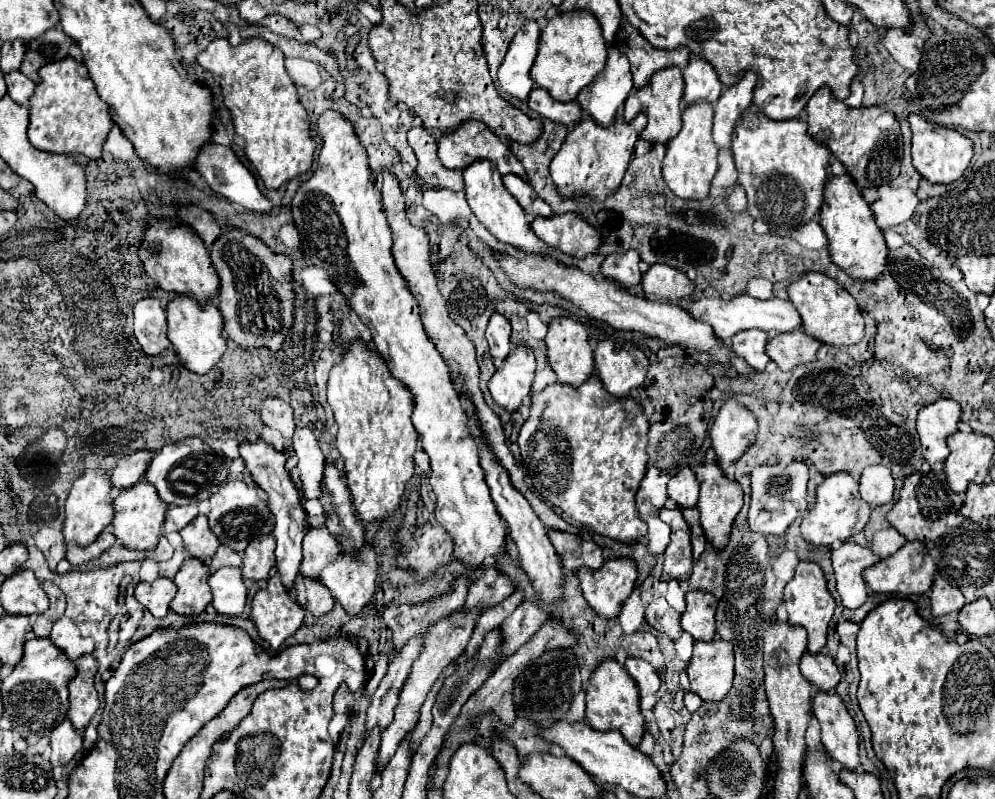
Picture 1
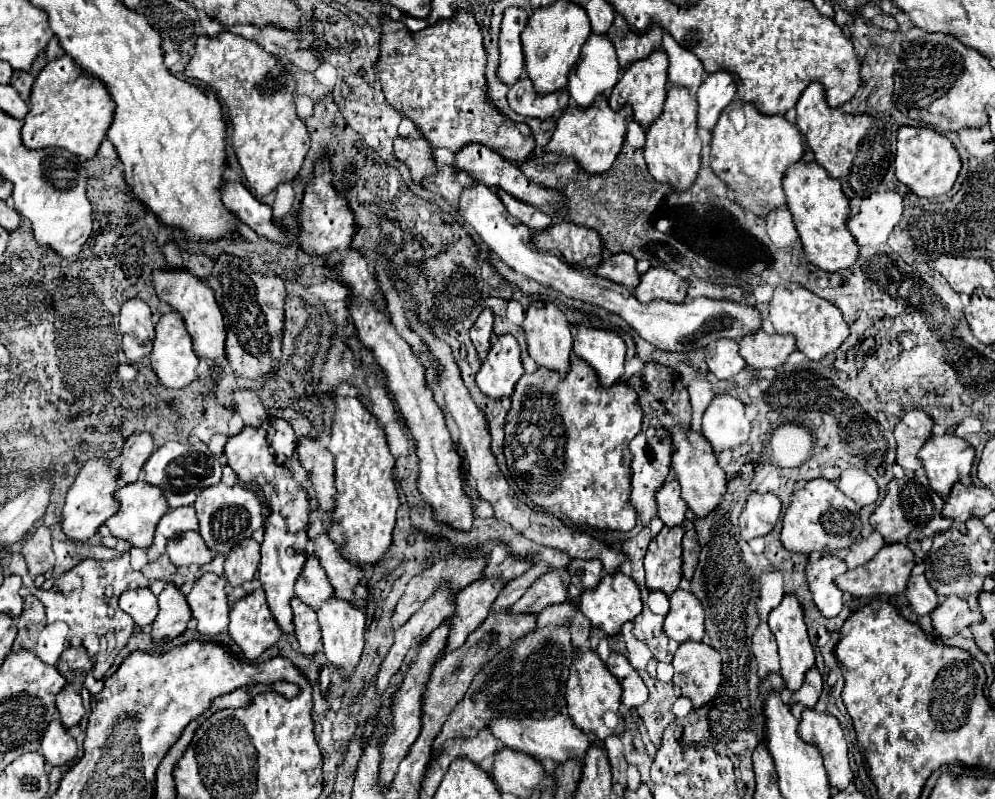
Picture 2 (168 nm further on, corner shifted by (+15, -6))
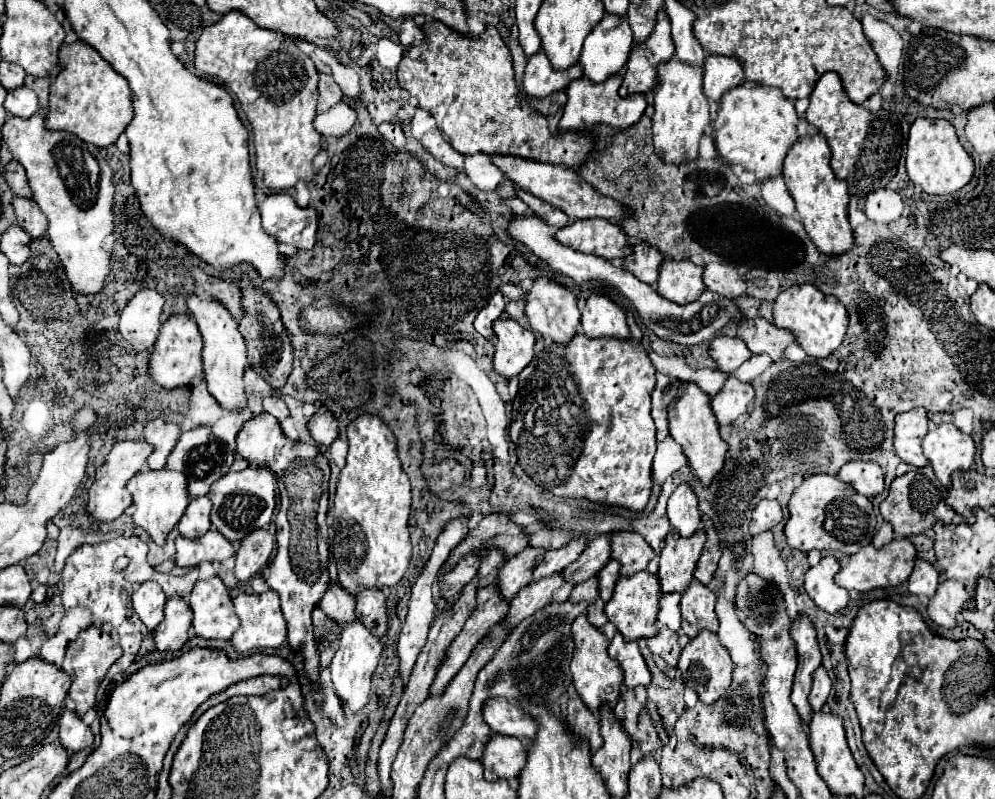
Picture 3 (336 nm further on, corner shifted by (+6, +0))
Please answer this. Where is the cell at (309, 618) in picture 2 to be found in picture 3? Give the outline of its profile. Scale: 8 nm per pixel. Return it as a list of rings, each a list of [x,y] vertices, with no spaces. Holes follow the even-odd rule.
[[[314,607],[312,611],[312,623],[314,623],[314,635],[320,651],[320,667],[328,667],[338,649],[340,625],[334,619],[330,619],[326,613],[322,613],[322,609],[318,607]]]

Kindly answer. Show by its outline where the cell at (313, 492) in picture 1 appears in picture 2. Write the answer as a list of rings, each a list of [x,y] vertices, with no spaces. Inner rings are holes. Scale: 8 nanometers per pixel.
[[[269,417],[269,425],[275,429],[275,433],[273,433],[271,439],[273,439],[273,449],[275,449],[277,461],[285,463],[295,453],[297,435],[295,435],[295,431],[291,429],[291,425],[285,419]]]

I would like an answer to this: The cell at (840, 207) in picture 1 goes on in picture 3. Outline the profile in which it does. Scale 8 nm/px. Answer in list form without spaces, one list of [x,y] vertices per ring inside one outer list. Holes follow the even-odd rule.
[[[818,133],[814,137],[800,137],[784,159],[782,173],[786,187],[796,201],[796,211],[810,235],[812,243],[824,255],[842,255],[854,247],[854,231],[848,221],[848,185],[840,181],[830,169],[830,149],[826,139]]]

